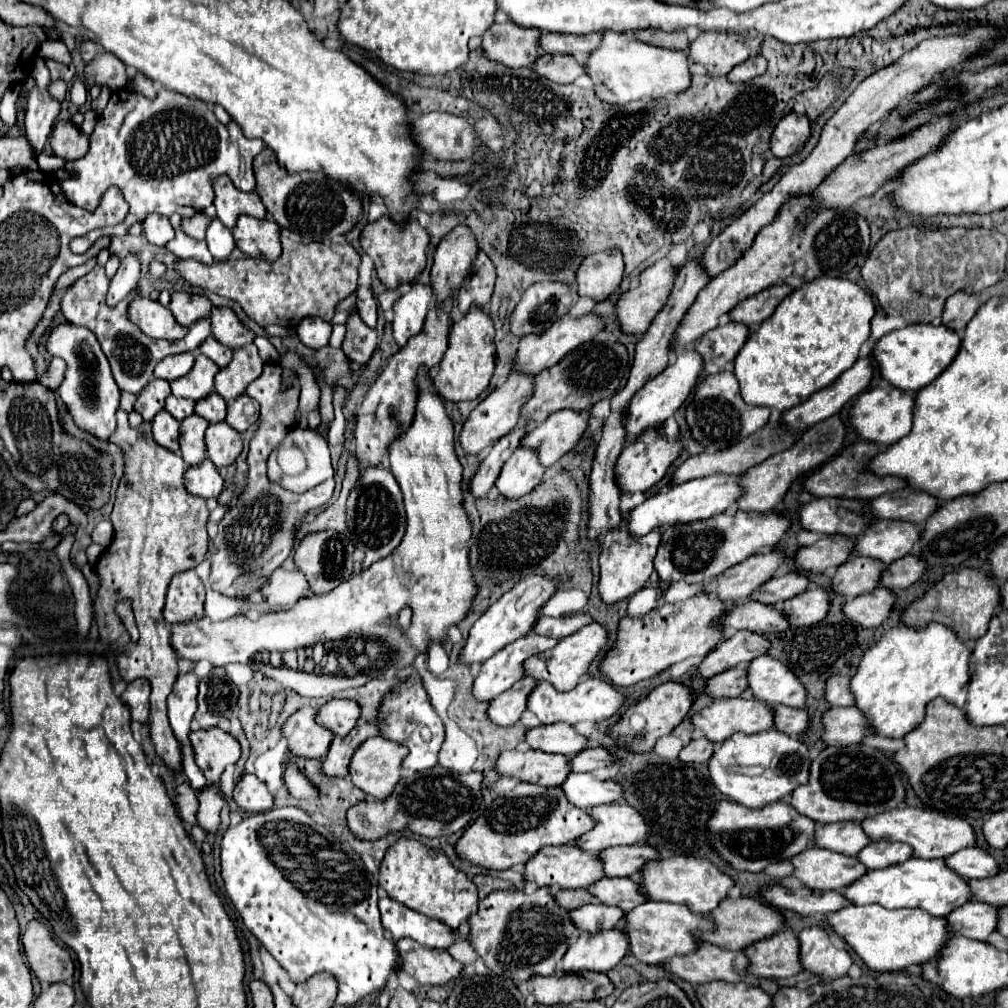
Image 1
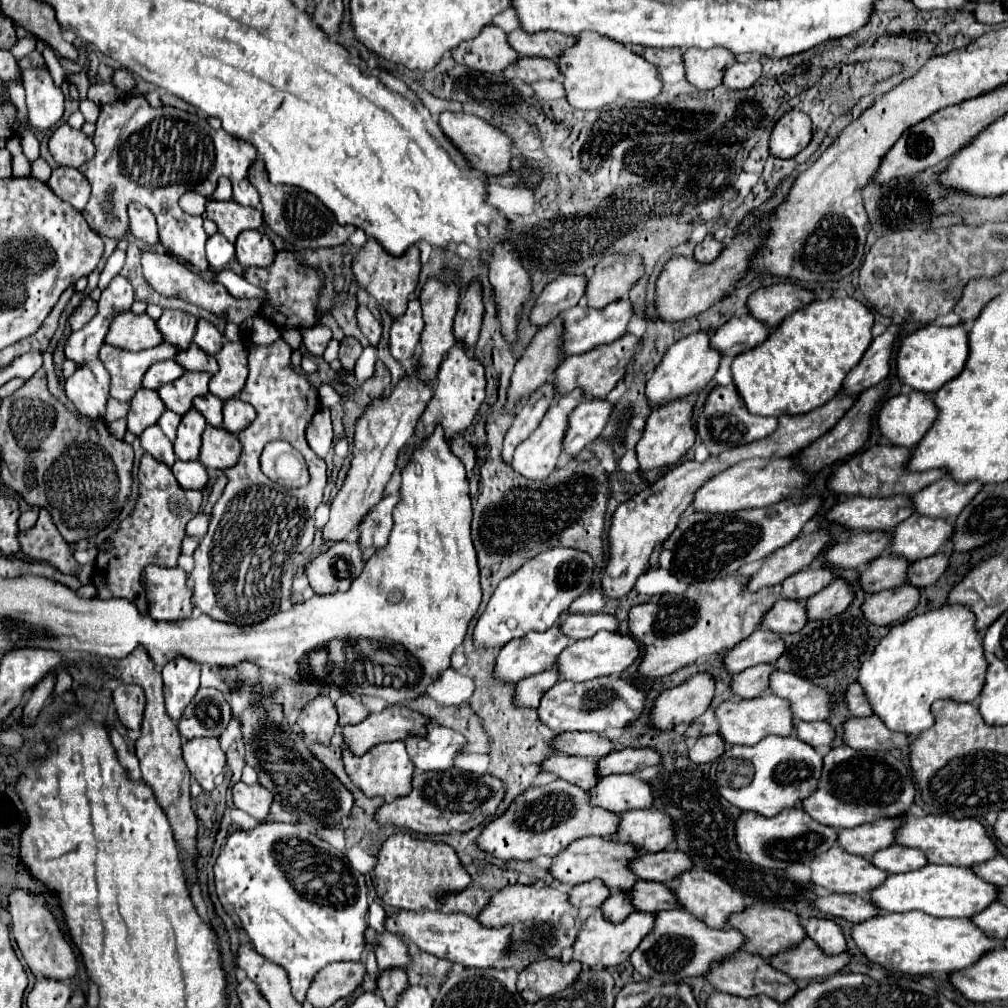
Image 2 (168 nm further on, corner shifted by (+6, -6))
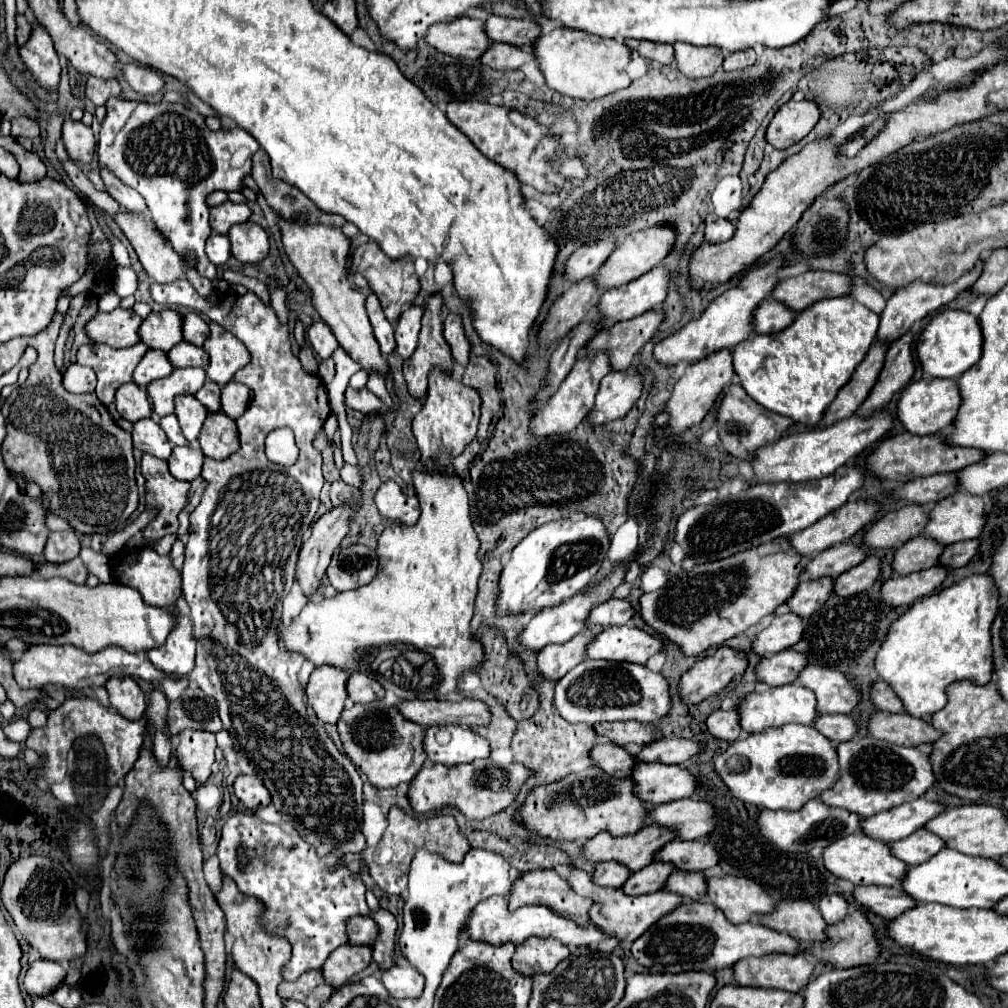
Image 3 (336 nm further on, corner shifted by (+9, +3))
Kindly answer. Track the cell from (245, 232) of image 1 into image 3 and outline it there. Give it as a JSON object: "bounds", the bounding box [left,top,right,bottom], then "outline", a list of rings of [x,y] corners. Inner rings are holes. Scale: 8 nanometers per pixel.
{"bounds":[227,220,269,262],"outline":[[[251,220],[235,224],[227,236],[231,240],[233,256],[241,262],[261,262],[269,252],[265,230]]]}

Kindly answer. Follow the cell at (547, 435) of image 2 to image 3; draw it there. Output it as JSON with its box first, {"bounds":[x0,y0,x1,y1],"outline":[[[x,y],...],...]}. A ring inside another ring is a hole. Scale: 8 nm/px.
{"bounds":[531,352,613,436],"outline":[[[595,352],[591,356],[581,356],[575,362],[569,376],[559,386],[559,390],[547,400],[547,404],[531,420],[531,432],[535,432],[535,436],[551,436],[551,434],[563,434],[563,432],[573,430],[583,420],[583,416],[591,412],[595,394],[599,390],[599,382],[611,370],[613,368],[611,368],[611,362],[607,360],[607,352]]]}

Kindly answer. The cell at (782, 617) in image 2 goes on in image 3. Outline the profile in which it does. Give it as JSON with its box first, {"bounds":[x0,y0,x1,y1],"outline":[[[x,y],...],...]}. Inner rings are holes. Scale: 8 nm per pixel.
{"bounds":[787,578,835,618],"outline":[[[819,578],[819,580],[803,580],[795,594],[787,600],[791,612],[795,612],[801,618],[809,618],[813,612],[817,612],[833,594],[835,578]]]}

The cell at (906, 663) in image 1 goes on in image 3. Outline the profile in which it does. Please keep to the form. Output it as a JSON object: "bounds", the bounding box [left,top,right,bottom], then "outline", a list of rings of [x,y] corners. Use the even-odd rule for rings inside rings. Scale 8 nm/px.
{"bounds":[875,574,999,718],"outline":[[[989,574],[967,576],[961,582],[943,588],[919,602],[915,602],[901,618],[897,618],[875,658],[879,676],[893,686],[903,700],[907,714],[921,718],[923,714],[935,714],[947,704],[947,686],[955,680],[969,678],[975,684],[987,684],[993,678],[993,652],[991,652],[991,624],[999,610],[999,592],[995,580]]]}

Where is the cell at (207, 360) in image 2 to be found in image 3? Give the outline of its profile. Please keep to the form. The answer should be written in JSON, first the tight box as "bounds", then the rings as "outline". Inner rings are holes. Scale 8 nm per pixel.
{"bounds":[167,342,209,368],"outline":[[[179,342],[175,344],[175,348],[171,348],[167,352],[169,362],[173,364],[173,368],[185,368],[185,366],[201,366],[207,368],[209,366],[209,356],[203,348],[197,348],[189,342]]]}

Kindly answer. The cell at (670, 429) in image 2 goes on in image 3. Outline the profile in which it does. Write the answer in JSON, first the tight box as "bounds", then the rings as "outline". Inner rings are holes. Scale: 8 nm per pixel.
{"bounds":[663,350,735,434],"outline":[[[731,350],[713,352],[711,356],[691,364],[685,370],[685,374],[673,386],[673,394],[671,394],[671,398],[665,406],[669,422],[663,430],[669,432],[669,434],[681,434],[691,426],[697,426],[705,418],[705,414],[713,408],[715,400],[719,398],[719,394],[723,392],[727,382],[731,382],[733,374],[735,374],[735,368],[733,368],[733,362],[731,362]]]}

